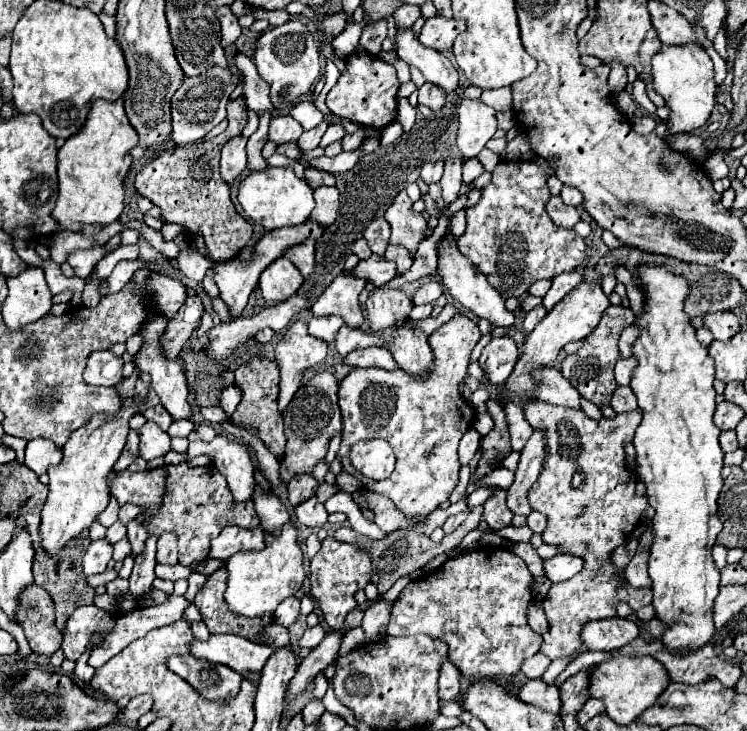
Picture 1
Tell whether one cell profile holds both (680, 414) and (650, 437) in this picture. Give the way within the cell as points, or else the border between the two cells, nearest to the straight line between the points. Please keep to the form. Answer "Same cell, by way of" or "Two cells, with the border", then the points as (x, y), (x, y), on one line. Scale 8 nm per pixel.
Same cell, by way of (667, 424)

